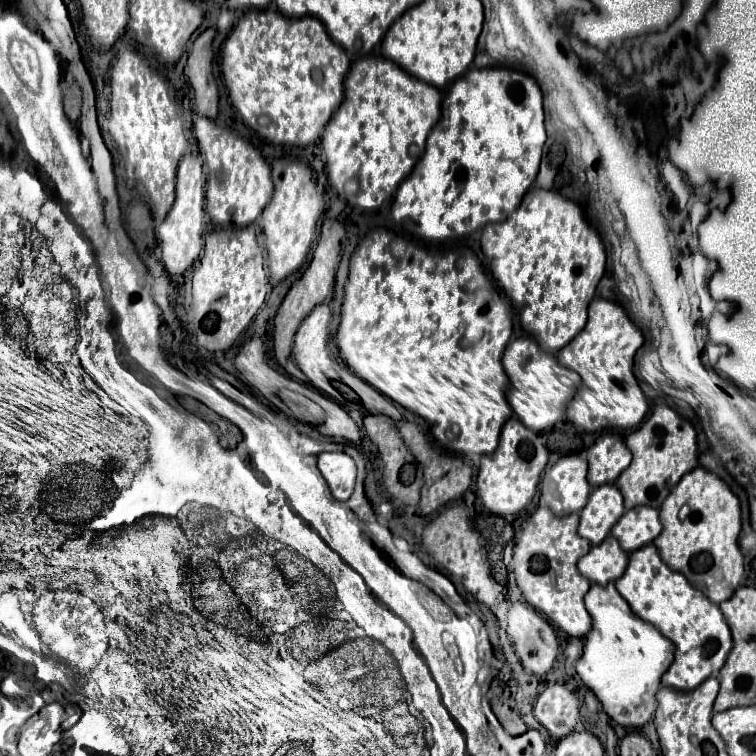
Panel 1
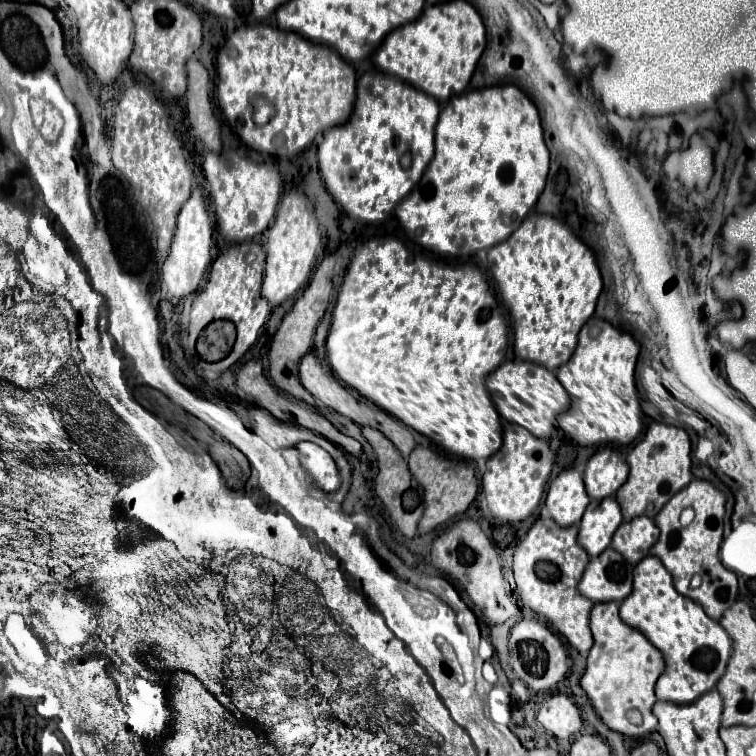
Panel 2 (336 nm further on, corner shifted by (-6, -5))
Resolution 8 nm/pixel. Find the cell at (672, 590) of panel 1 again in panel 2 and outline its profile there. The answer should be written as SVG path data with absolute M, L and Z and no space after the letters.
M647 556L635 566L633 592L621 602L619 614L629 626L641 630L665 658L665 672L657 680L657 700L689 704L715 688L729 664L733 640L719 622L711 620L703 612L697 602L675 590L673 578L659 558Z

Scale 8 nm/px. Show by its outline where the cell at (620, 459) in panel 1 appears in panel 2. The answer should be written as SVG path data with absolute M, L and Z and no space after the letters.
M613 448L597 450L585 468L585 488L595 500L613 496L619 486L625 484L629 476L629 466L623 456Z

